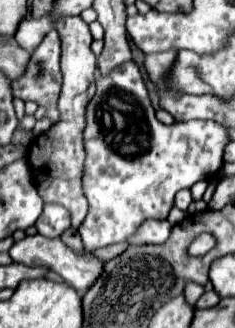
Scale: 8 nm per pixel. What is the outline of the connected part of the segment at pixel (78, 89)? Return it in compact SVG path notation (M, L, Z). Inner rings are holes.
M59 16L53 20L53 28L59 32L63 42L61 52L61 72L63 72L63 88L59 96L59 122L55 122L47 132L39 134L29 146L29 166L35 180L35 188L45 204L63 204L71 214L71 228L77 230L87 216L89 204L83 194L83 162L85 162L85 146L83 146L83 124L87 102L95 94L95 72L97 58L91 52L91 32L89 26L81 20L81 16Z

